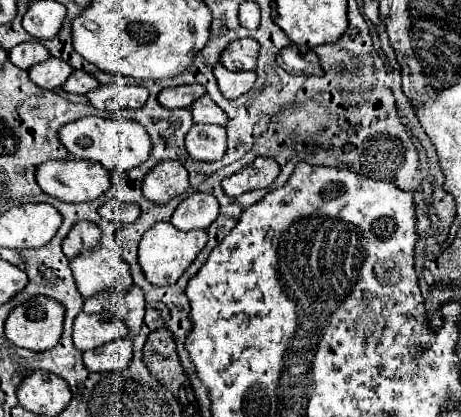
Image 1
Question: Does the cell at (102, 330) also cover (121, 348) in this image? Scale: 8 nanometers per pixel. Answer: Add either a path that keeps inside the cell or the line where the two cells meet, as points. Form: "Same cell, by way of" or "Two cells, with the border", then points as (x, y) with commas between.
Two cells, with the border (83, 352), (92, 349), (97, 349), (98, 347), (105, 345), (106, 343), (112, 342), (114, 339), (119, 339), (120, 337), (125, 337), (128, 335)

